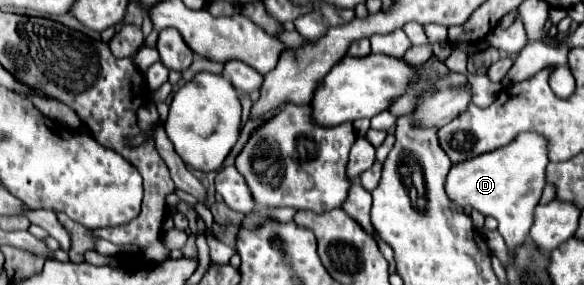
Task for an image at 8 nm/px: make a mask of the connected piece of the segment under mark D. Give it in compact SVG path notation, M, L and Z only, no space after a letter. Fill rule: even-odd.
M524 132L512 140L512 144L488 152L484 156L476 156L472 160L454 164L448 180L446 192L452 196L452 202L458 206L472 206L484 216L492 216L498 220L498 232L504 236L510 250L518 248L528 230L532 228L534 208L540 202L542 190L546 186L546 166L548 166L548 140L540 134Z

